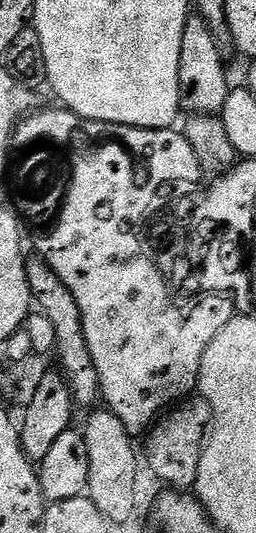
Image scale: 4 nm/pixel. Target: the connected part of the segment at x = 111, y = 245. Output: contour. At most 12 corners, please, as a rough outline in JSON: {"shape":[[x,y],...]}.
{"shape":[[29,116],[78,177],[44,260],[80,307],[105,408],[138,439],[198,389],[236,316],[184,315],[131,235],[199,184],[174,127]]}

